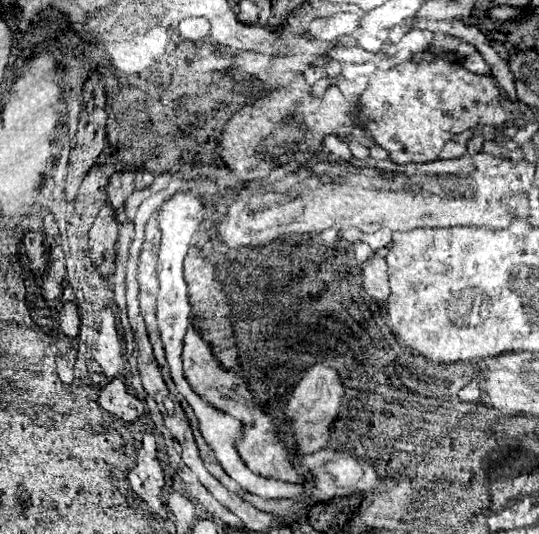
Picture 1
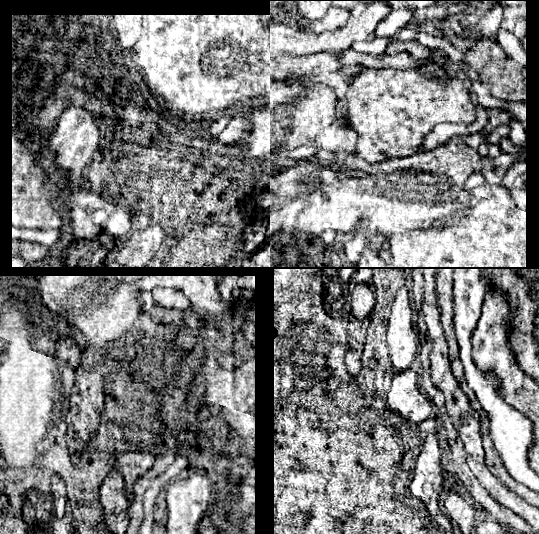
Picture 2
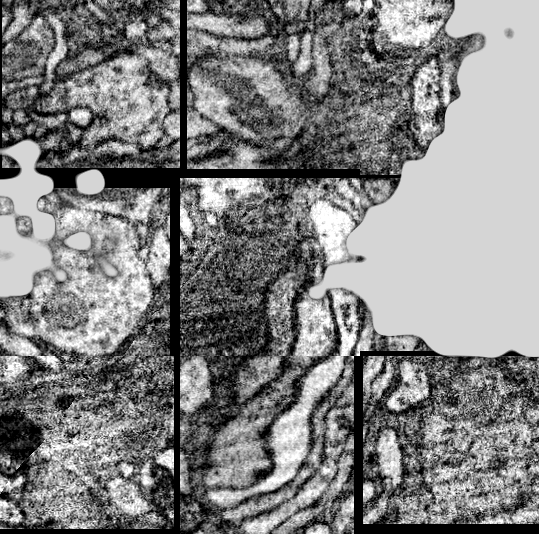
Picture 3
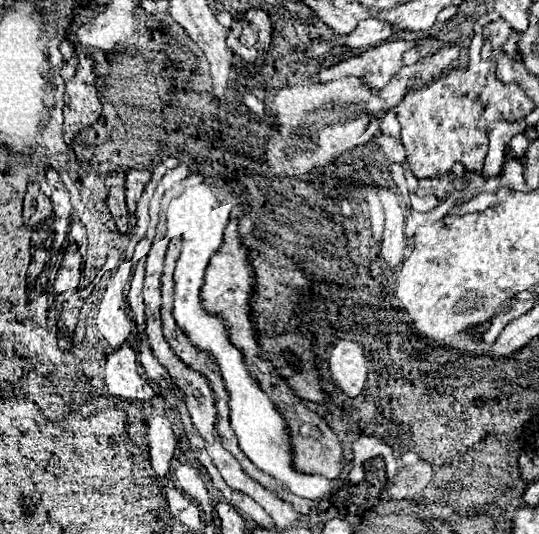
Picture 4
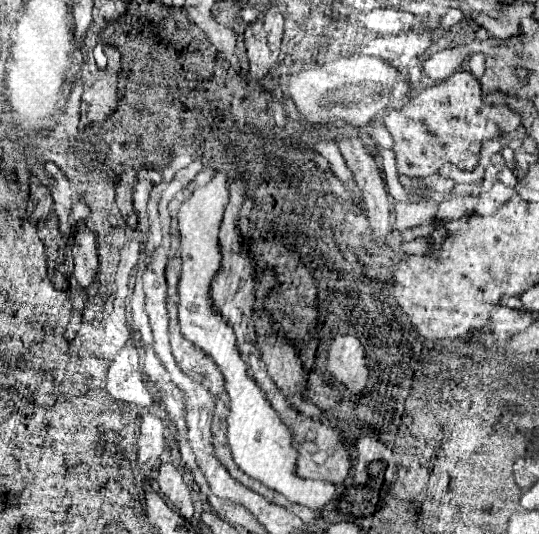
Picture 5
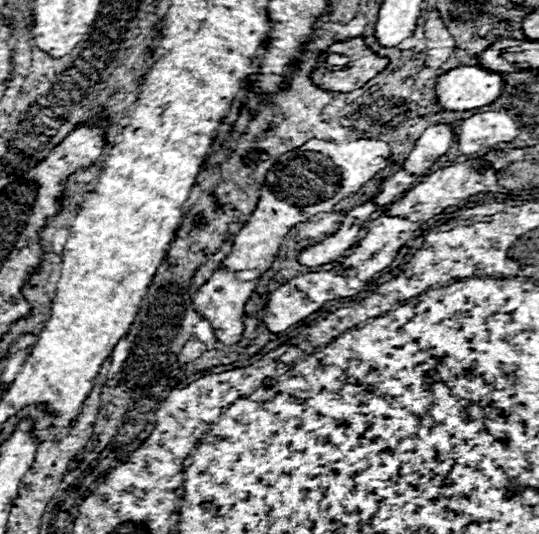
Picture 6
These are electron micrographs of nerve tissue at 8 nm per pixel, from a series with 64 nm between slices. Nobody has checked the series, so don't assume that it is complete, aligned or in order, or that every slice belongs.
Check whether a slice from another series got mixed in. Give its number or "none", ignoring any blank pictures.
6

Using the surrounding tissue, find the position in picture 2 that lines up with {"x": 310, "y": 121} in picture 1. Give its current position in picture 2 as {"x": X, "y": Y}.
{"x": 291, "y": 120}

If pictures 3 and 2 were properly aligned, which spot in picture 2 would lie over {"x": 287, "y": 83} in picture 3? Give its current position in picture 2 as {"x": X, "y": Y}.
{"x": 241, "y": 375}

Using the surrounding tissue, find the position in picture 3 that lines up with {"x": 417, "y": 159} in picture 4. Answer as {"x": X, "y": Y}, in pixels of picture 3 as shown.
{"x": 146, "y": 139}

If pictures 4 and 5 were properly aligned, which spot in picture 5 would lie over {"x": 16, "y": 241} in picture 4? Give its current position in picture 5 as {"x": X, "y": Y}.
{"x": 23, "y": 242}

